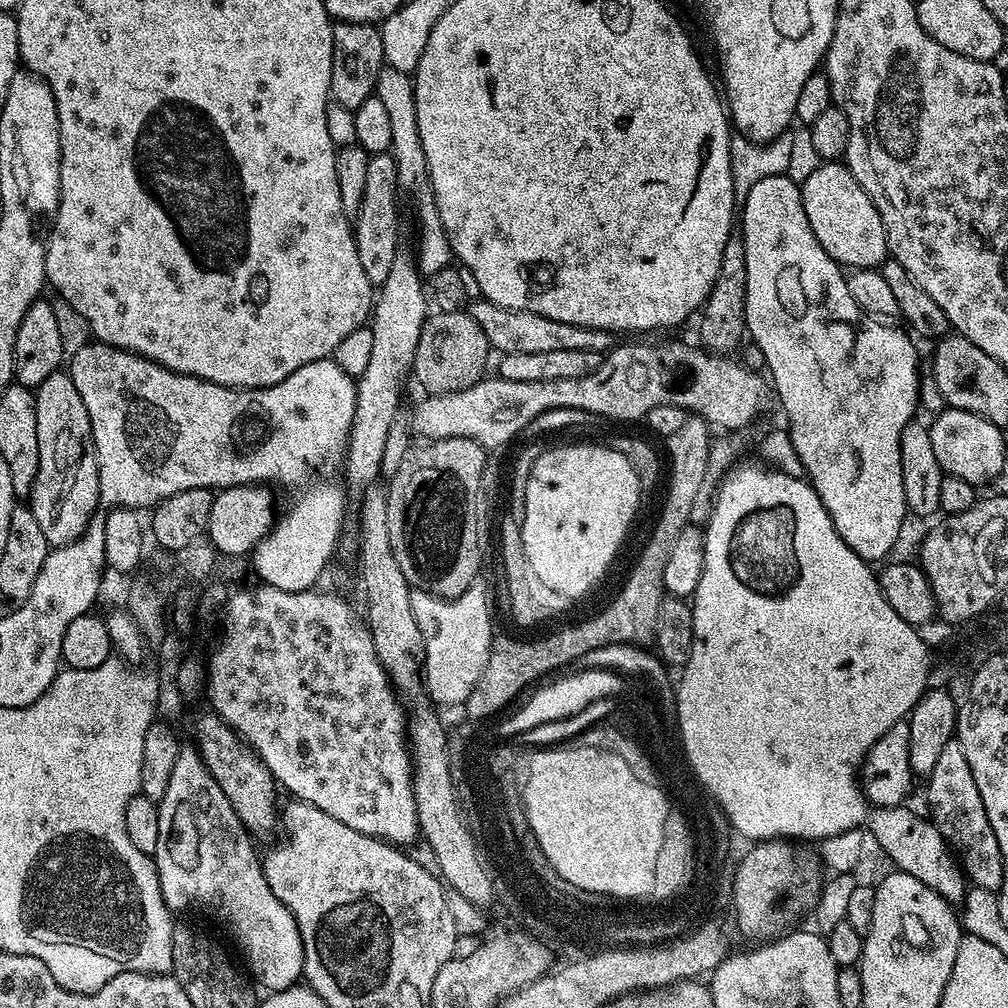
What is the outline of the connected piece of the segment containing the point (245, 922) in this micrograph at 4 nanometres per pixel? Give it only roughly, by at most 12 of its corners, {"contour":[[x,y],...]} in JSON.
{"contour":[[199,747],[158,801],[165,906],[236,939],[269,993],[304,974],[292,911]]}

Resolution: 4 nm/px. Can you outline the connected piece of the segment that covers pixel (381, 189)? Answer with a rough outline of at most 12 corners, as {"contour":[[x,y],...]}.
{"contour":[[369,155],[354,217],[366,278],[386,282],[400,248],[398,170]]}

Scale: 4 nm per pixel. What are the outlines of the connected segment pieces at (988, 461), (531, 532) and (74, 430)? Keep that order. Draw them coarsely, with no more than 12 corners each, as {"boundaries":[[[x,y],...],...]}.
{"boundaries":[[[945,407],[928,433],[949,476],[977,486],[1004,468],[1005,433]],[[607,443],[545,447],[521,540],[550,590],[584,596],[640,508]],[[61,370],[34,389],[30,507],[48,545],[100,504],[92,423]]]}

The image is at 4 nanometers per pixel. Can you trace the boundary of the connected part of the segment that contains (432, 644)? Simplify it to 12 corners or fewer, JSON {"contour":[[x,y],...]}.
{"contour":[[413,591],[433,705],[463,705],[492,652],[490,592]]}

